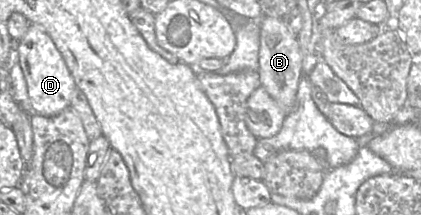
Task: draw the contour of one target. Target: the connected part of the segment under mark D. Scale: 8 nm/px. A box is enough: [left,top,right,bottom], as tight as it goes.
[17,24,76,117]

